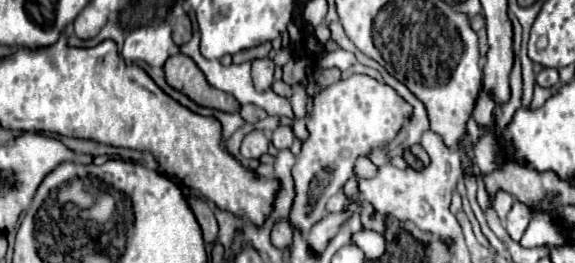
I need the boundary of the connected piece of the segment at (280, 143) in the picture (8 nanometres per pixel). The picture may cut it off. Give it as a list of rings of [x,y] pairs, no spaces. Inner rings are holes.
[[[280,125],[280,127],[272,133],[272,145],[274,145],[276,149],[290,149],[290,147],[292,147],[292,141],[294,141],[292,127]]]

